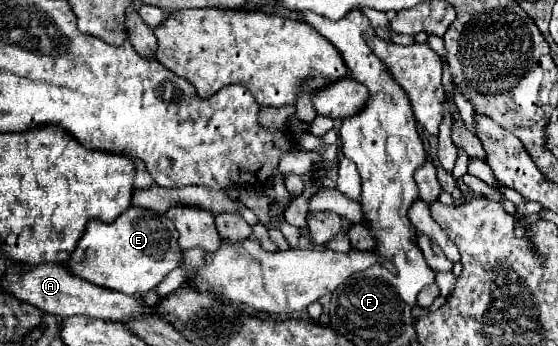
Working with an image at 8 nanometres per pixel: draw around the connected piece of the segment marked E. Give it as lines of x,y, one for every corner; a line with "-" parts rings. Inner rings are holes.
130,206
116,222
104,224
92,220
86,226
86,234
80,240
78,250
72,254
68,268
108,290
116,290
128,296
138,296
154,290
174,268
180,266
182,250
178,246
178,230
164,214

